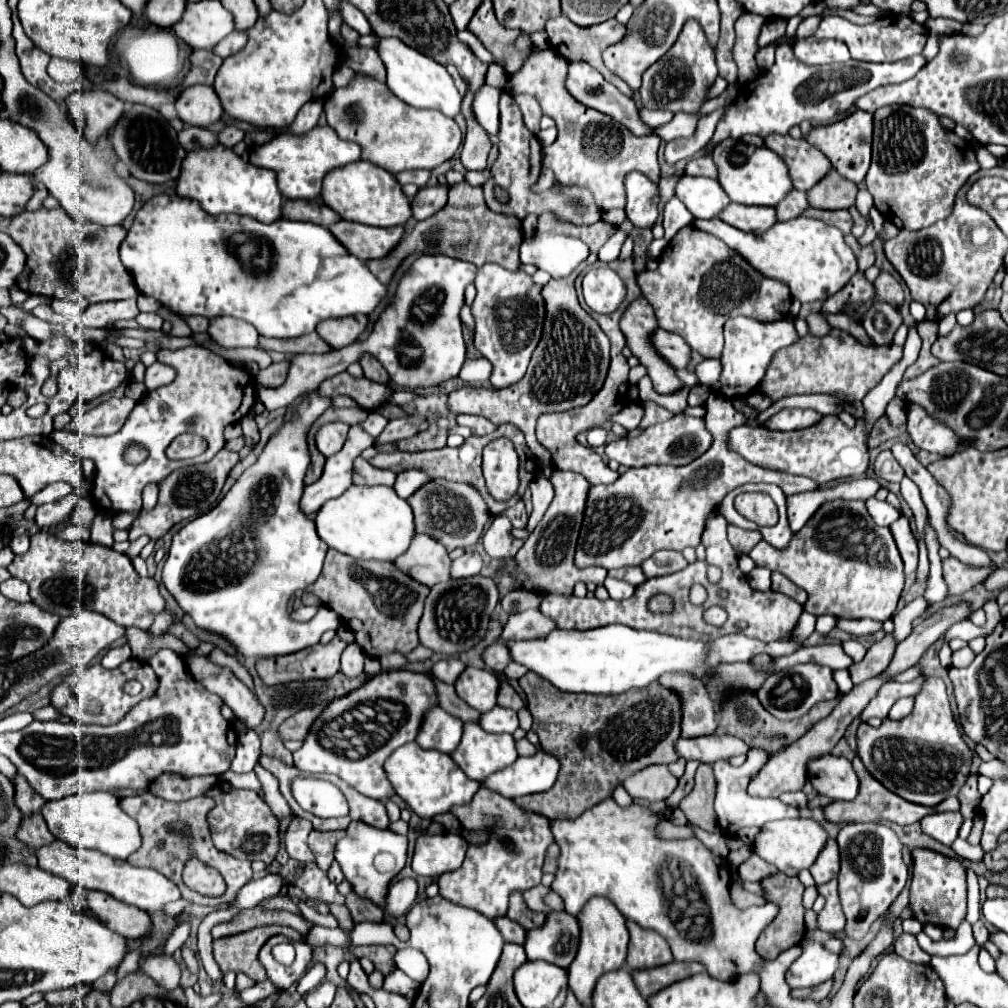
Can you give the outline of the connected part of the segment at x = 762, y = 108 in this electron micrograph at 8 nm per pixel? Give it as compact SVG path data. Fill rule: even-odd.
M780 44L776 48L774 66L766 74L744 84L734 104L724 110L724 116L720 118L712 136L712 146L722 142L724 138L742 138L744 134L756 134L762 138L766 138L768 134L788 134L788 130L802 120L810 120L816 126L828 124L842 112L854 108L856 98L860 98L862 94L878 86L900 84L914 76L926 62L928 60L918 54L900 62L886 64L848 60L846 64L808 66L794 56L792 46Z

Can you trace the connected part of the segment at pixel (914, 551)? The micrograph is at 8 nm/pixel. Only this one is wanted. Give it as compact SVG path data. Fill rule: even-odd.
M902 514L894 524L890 524L890 532L896 540L896 546L900 550L900 556L904 560L904 572L912 574L918 566L918 544L916 538L908 526L908 518Z

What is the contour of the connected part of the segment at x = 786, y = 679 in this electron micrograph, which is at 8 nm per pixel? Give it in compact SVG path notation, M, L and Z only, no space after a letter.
M796 664L794 668L786 668L782 672L776 672L770 678L766 678L762 688L758 688L758 700L778 720L794 720L794 718L804 716L814 704L836 698L836 692L838 692L836 682L834 682L832 670L828 666Z

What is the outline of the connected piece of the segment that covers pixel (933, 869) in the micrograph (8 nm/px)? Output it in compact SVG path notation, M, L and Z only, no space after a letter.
M916 848L912 852L914 868L910 880L910 908L922 922L932 922L940 928L958 928L966 916L966 868L944 854L928 848Z

